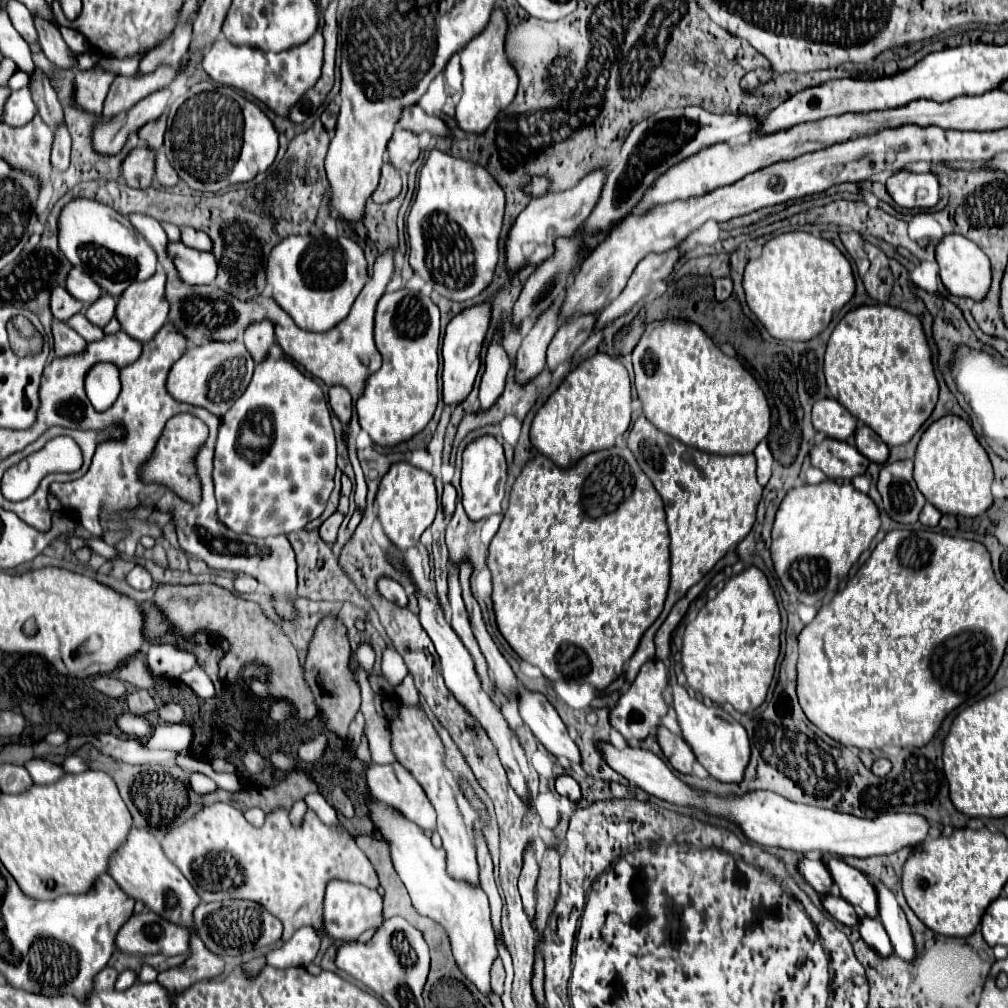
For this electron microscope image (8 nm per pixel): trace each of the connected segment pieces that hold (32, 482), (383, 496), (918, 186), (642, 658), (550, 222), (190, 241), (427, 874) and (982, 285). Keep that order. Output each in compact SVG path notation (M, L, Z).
M58 436L49 441L41 450L30 454L17 465L9 468L2 478L2 496L10 502L26 500L38 488L38 482L53 472L72 472L82 466L82 454L74 440L69 436Z
M396 462L390 466L388 474L380 482L376 500L378 500L378 518L384 528L384 534L402 552L408 550L410 546L418 544L422 532L434 522L436 508L438 508L432 474L412 466L408 462Z
M900 170L886 180L886 188L888 188L888 194L894 198L894 202L902 208L932 208L940 200L940 184L932 172L916 174L910 170Z
M656 622L656 624L654 624L652 628L648 628L646 634L642 636L636 654L630 658L630 664L628 664L628 670L626 670L626 682L632 682L632 680L636 678L636 674L638 674L638 670L642 668L642 664L644 664L646 660L654 658L654 634L656 634L656 630L658 630L660 624L662 624L662 622Z
M594 170L588 176L584 176L574 188L558 192L558 194L546 194L540 198L534 198L526 210L516 218L508 242L506 242L506 266L510 272L520 270L524 264L540 264L542 260L550 258L554 252L554 240L558 236L572 236L582 222L592 214L602 186L606 182L608 170Z
M180 228L180 240L190 246L190 248L196 248L196 250L210 250L210 238L200 232L200 230L194 230L194 228Z
M368 792L368 812L370 820L382 834L382 838L390 846L390 858L396 874L404 882L414 908L422 914L438 922L450 936L452 954L456 958L462 974L478 986L480 992L488 994L490 988L490 966L496 960L496 944L494 944L494 928L490 922L490 906L488 898L480 886L468 884L464 880L454 880L446 872L446 852L444 848L434 848L432 840L424 834L420 826L404 818L396 808L376 800Z
M958 234L944 236L944 240L936 246L936 260L940 266L942 284L946 286L950 294L970 298L974 302L982 302L986 298L990 290L990 282L992 282L990 260L972 240L966 240L964 236L958 236Z

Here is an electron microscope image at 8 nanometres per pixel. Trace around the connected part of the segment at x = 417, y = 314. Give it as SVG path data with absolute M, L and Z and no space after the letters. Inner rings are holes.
M408 288L386 292L376 308L376 328L374 338L378 352L382 356L382 368L374 372L368 380L364 396L358 400L360 426L366 430L374 444L378 446L396 446L404 440L410 440L414 434L422 432L430 418L434 416L438 404L438 338L440 338L440 310L424 294L412 292Z

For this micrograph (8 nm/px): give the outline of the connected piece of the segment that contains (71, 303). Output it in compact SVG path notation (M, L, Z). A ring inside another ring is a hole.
M56 286L50 294L50 312L58 320L68 320L82 310L82 302L74 300L64 286Z

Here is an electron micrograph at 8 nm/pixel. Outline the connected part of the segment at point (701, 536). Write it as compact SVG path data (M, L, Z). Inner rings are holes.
M640 416L628 436L628 448L636 456L640 468L644 474L652 480L654 488L664 500L666 508L666 522L670 530L670 556L672 556L672 580L668 590L666 604L662 616L670 612L670 608L692 588L696 582L700 582L714 566L716 562L732 548L736 548L746 534L750 532L754 520L756 520L756 506L762 498L762 486L756 480L756 458L754 454L744 456L718 456L718 454L706 454L698 448L690 448L682 444L680 440L660 432L650 424L644 416Z

